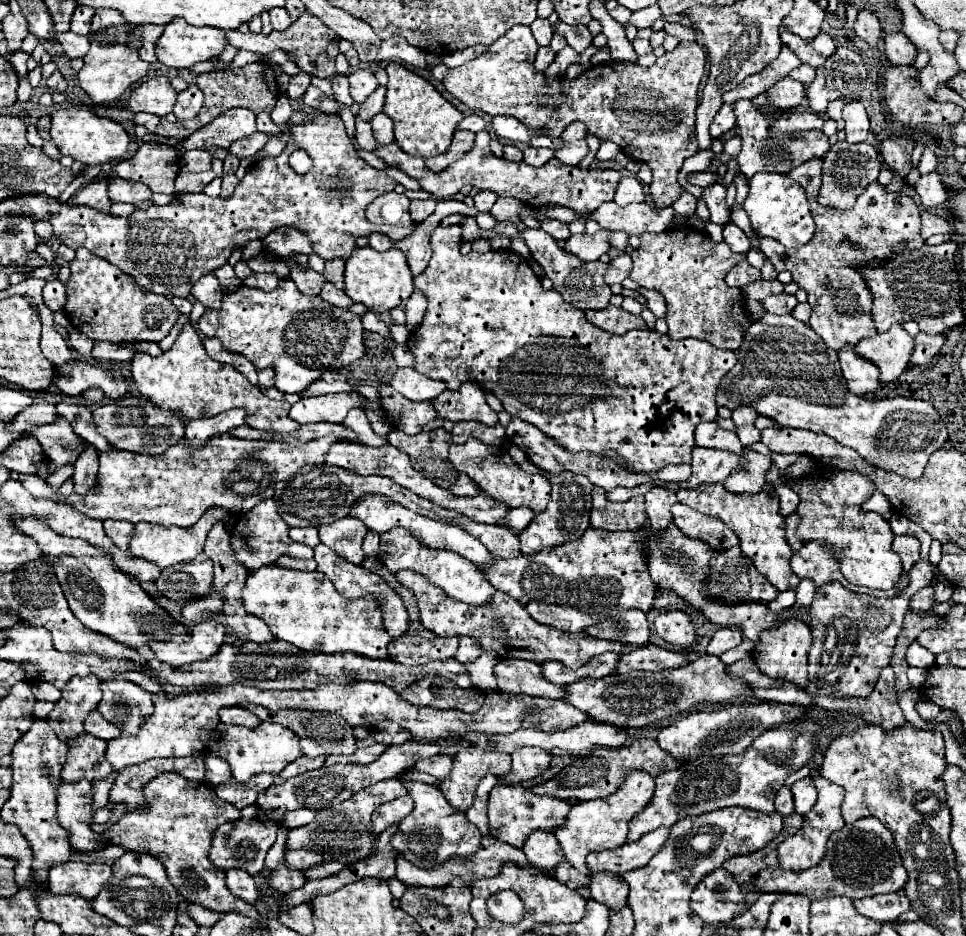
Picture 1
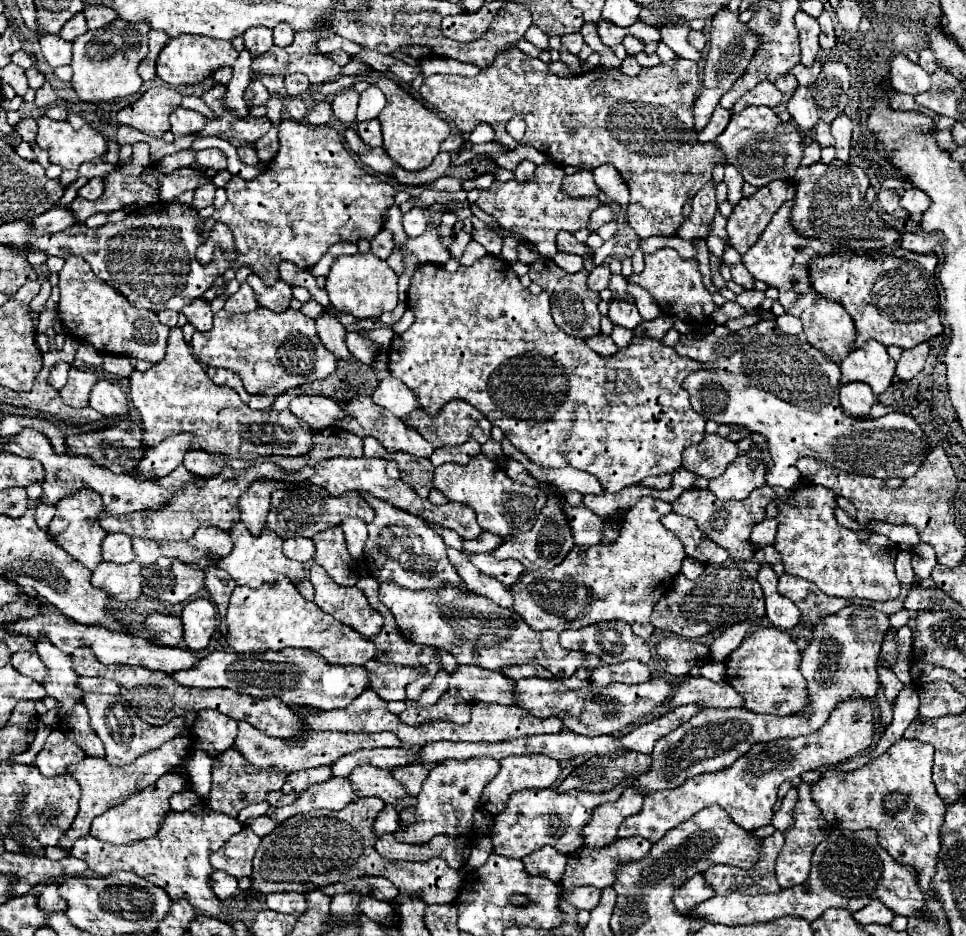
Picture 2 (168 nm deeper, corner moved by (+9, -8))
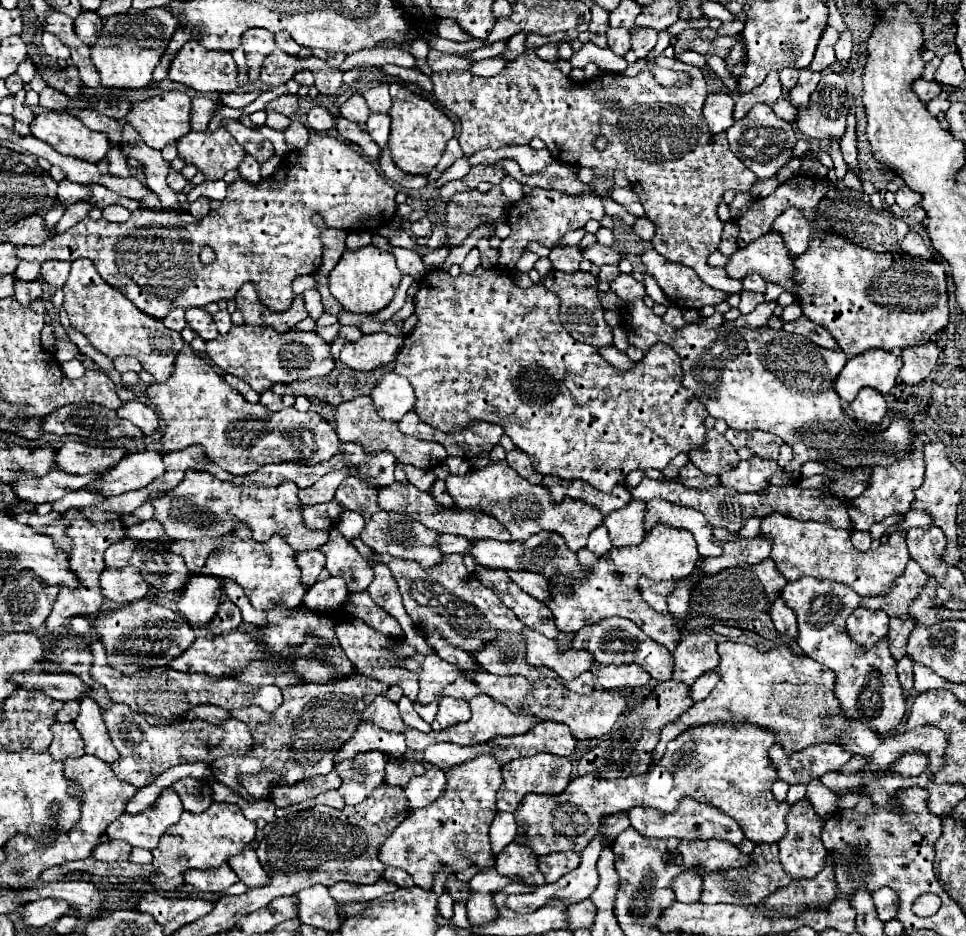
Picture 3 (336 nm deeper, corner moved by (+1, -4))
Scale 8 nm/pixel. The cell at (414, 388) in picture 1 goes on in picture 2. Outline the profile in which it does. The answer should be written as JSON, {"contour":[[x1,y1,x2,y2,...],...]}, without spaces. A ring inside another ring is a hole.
{"contour":[[392,376,380,380,372,392,372,402,390,410,396,418,406,418,412,410,418,408,418,398,410,392,410,388]]}

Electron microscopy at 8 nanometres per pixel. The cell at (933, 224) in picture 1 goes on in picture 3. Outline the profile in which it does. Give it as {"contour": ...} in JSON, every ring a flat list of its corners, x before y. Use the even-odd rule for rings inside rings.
{"contour":[[908,232,908,236,902,240,902,250,906,252,906,254,910,254,910,256,920,256,920,258,932,258,932,252,930,252,930,248,924,244,924,240,922,240,922,236,918,234,918,232]]}

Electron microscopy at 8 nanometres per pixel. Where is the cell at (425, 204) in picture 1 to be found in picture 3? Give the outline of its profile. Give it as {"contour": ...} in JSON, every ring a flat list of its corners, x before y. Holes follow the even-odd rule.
{"contour":[[424,216,424,218,416,220,416,222,412,222,412,224,410,224,410,232,412,232,412,236,416,236,416,238,420,238,420,236,430,236,430,232,432,232,432,220,430,220,428,216]]}

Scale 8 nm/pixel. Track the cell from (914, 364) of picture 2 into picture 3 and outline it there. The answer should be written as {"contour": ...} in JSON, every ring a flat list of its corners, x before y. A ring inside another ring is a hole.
{"contour":[[926,342,922,346,914,346,914,348,904,348,902,350,902,360,904,366,900,368,900,382,904,384,918,384,922,382,934,368,936,360,938,360,938,346,934,342]]}

